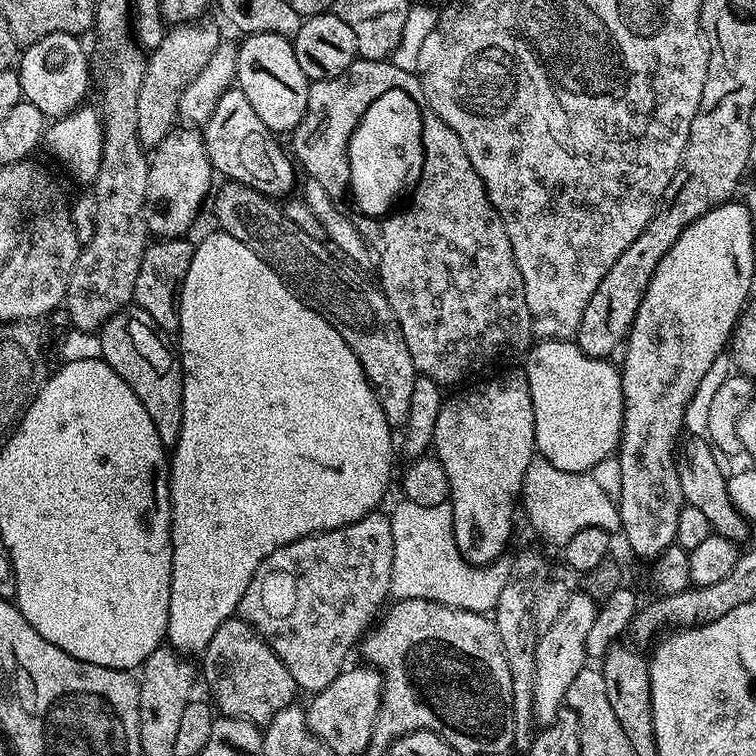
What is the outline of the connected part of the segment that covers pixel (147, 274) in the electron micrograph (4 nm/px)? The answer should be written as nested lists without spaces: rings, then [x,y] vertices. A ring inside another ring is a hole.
[[[182,236],[173,240],[153,239],[144,250],[142,266],[138,266],[132,295],[135,307],[164,334],[176,334],[180,330],[180,286],[186,278],[186,270],[190,270],[190,258],[196,249],[196,244],[190,241]]]

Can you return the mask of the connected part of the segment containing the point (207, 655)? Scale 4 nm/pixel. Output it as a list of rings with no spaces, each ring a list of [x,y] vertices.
[[[239,615],[229,616],[214,630],[214,638],[202,653],[202,680],[208,683],[211,703],[223,715],[267,726],[287,704],[297,699],[298,689],[290,670],[276,657],[274,650]]]

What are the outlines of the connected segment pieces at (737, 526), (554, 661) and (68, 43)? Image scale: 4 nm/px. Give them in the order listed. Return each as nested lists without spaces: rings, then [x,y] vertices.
[[[689,435],[679,445],[676,465],[678,466],[678,478],[682,482],[682,494],[685,504],[698,506],[702,514],[712,524],[713,533],[717,536],[725,536],[727,540],[741,542],[748,536],[750,525],[744,516],[736,509],[734,502],[730,502],[728,493],[728,476],[722,470],[718,470],[718,455],[715,448],[703,436]]]
[[[583,590],[573,591],[566,605],[566,610],[559,615],[558,620],[545,632],[539,633],[536,642],[534,706],[532,707],[532,715],[537,725],[543,726],[554,722],[558,710],[565,703],[566,690],[570,686],[570,682],[574,682],[574,674],[578,674],[586,667],[586,661],[589,659],[586,654],[586,634],[590,634],[590,626],[594,626],[597,607],[597,601],[591,600]]]
[[[51,32],[46,38],[27,45],[18,57],[18,71],[20,74],[20,94],[29,100],[46,118],[68,116],[85,103],[84,95],[88,92],[88,70],[90,72],[90,56],[84,53],[80,45],[80,36],[72,36],[69,32]]]

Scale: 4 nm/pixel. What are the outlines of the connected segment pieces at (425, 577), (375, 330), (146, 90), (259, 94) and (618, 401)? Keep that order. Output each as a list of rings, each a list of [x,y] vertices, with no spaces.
[[[404,500],[390,512],[394,534],[394,566],[390,566],[390,596],[393,601],[422,598],[471,612],[491,613],[498,598],[502,598],[513,561],[508,558],[492,564],[468,564],[456,545],[452,525],[451,503],[438,506],[418,506]]]
[[[224,182],[219,188],[220,185],[211,201],[216,211],[215,227],[230,234],[230,238],[238,238],[242,246],[250,246],[258,258],[266,261],[284,279],[285,286],[301,302],[326,318],[326,322],[342,334],[346,346],[354,350],[362,370],[368,375],[389,425],[403,426],[410,414],[410,394],[418,373],[410,350],[406,350],[406,338],[402,338],[398,318],[394,318],[394,310],[390,310],[390,302],[383,292],[379,287],[363,284],[351,272],[351,267],[343,268],[331,256],[329,245],[310,238],[306,230],[294,226],[279,203],[245,184]]]
[[[201,18],[186,24],[177,24],[165,31],[162,42],[147,53],[145,74],[138,91],[138,138],[145,150],[154,150],[173,131],[180,111],[182,90],[198,78],[202,66],[210,62],[210,54],[222,43],[220,28],[209,18]]]
[[[254,32],[243,37],[236,49],[236,84],[246,94],[254,114],[273,134],[299,129],[308,105],[309,79],[302,74],[292,40],[278,34]]]
[[[540,340],[528,349],[522,370],[528,376],[528,385],[532,391],[535,451],[558,466],[558,470],[591,473],[596,470],[592,468],[598,467],[611,452],[613,455],[619,449],[624,421],[624,395],[620,368],[612,365],[612,362],[608,358],[587,356],[572,340]]]

